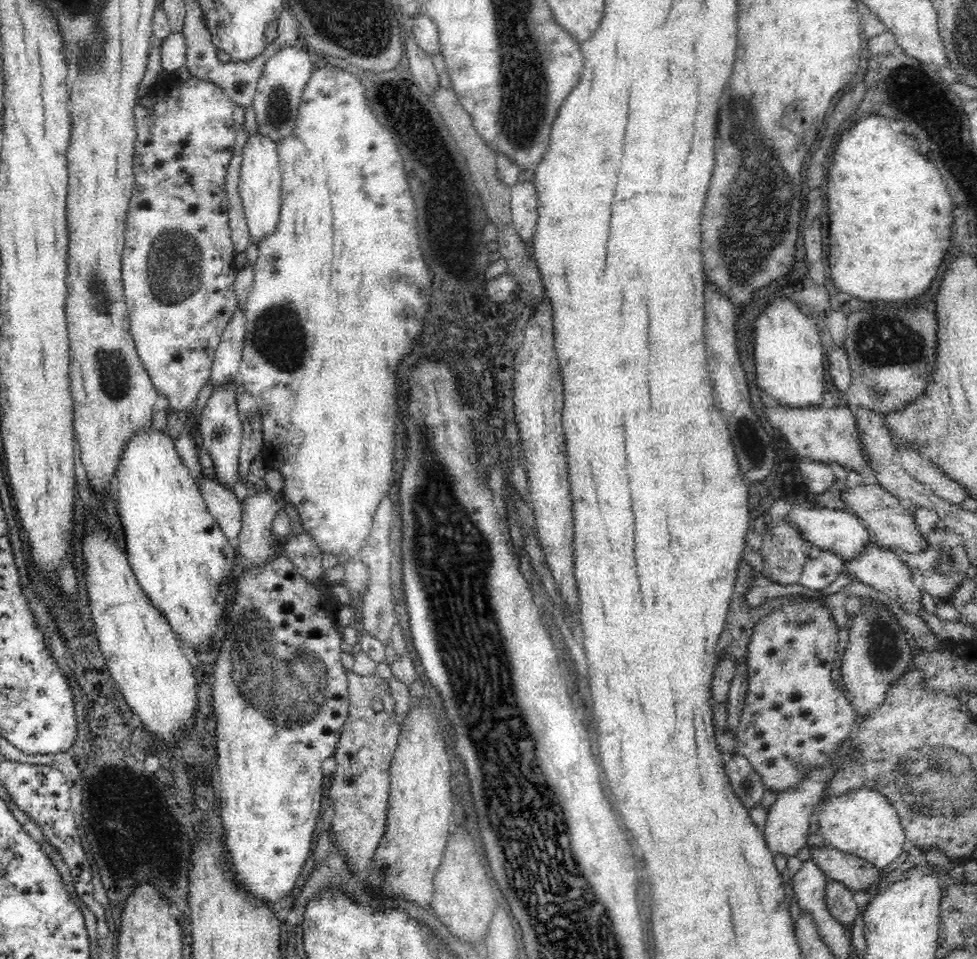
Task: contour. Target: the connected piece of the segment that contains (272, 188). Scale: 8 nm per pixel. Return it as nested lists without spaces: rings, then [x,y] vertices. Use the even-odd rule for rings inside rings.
[[[259,131],[252,132],[243,149],[239,193],[248,223],[250,238],[256,245],[277,227],[281,209],[281,168],[277,144]]]

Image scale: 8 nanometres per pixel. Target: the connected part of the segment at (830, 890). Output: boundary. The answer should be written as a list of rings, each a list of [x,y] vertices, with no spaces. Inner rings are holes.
[[[829,879],[826,882],[825,901],[827,910],[840,924],[852,926],[859,909],[852,891],[845,884]]]

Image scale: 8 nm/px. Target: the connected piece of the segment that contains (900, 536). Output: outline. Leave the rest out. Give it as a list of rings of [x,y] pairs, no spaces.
[[[862,484],[856,488],[846,488],[842,490],[842,499],[850,512],[854,512],[866,525],[871,533],[871,540],[880,546],[886,549],[900,548],[912,554],[920,554],[930,547],[930,541],[920,532],[918,517],[914,515],[914,510],[902,504],[897,496],[884,490],[880,484]]]

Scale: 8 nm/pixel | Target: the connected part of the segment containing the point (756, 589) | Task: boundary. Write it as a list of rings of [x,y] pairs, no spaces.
[[[755,571],[755,575],[750,584],[748,593],[745,594],[746,606],[750,608],[760,608],[766,602],[771,601],[774,598],[782,598],[786,596],[798,595],[798,597],[804,598],[823,598],[821,590],[808,590],[801,584],[782,586],[774,584],[772,581],[766,579],[760,572]]]

